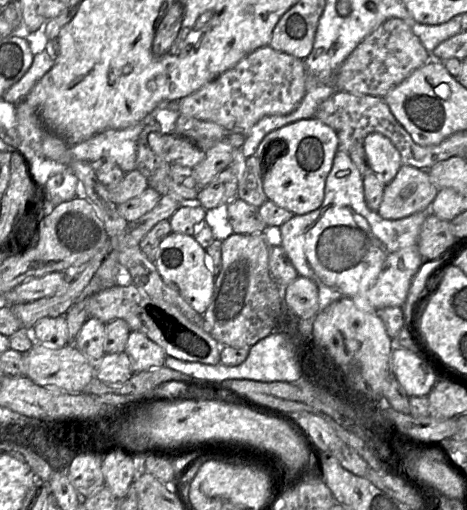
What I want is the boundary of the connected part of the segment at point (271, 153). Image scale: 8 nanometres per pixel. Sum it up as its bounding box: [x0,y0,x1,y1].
[254,117,338,215]

